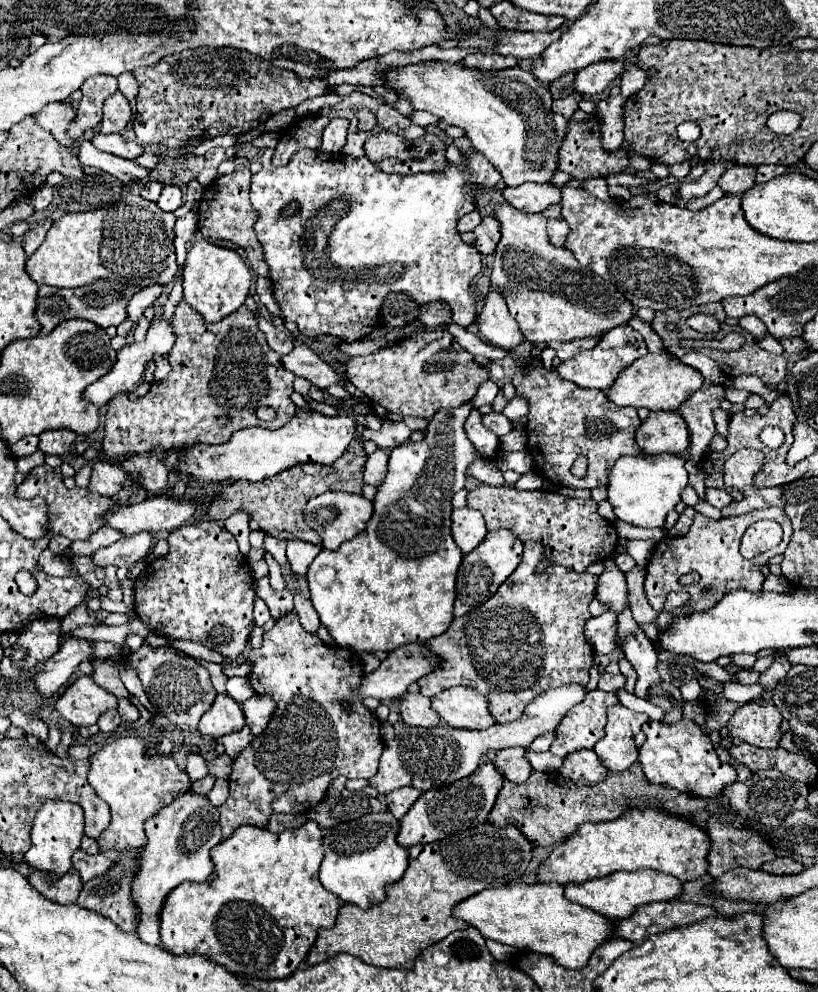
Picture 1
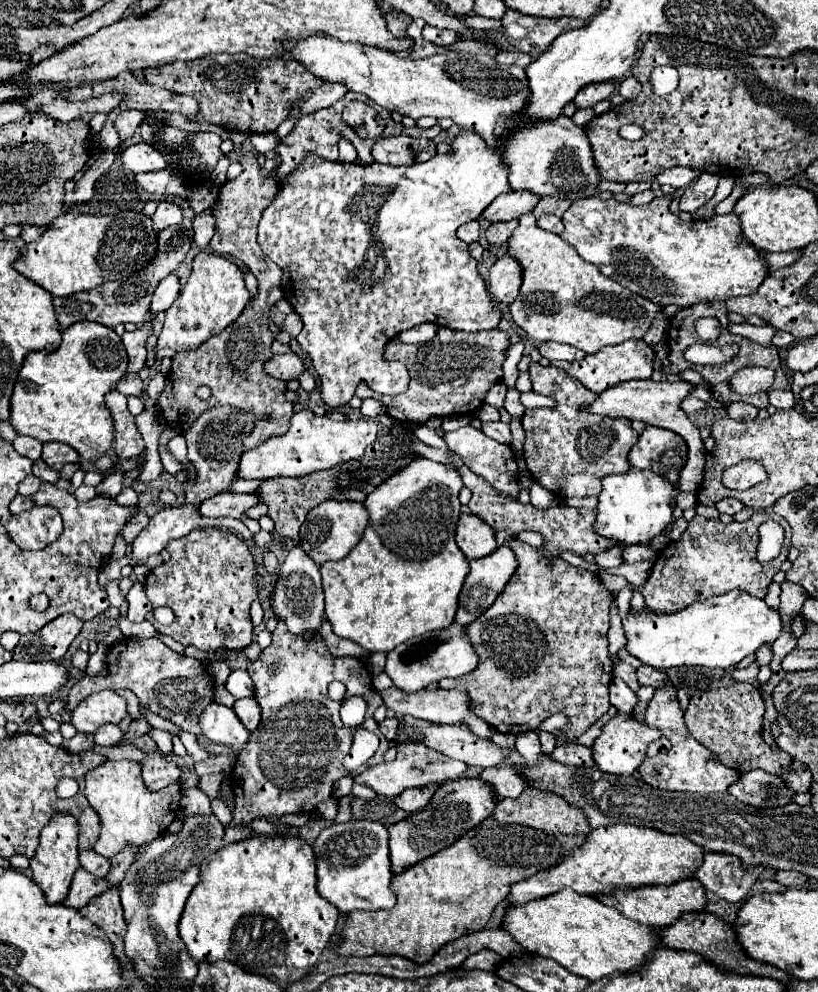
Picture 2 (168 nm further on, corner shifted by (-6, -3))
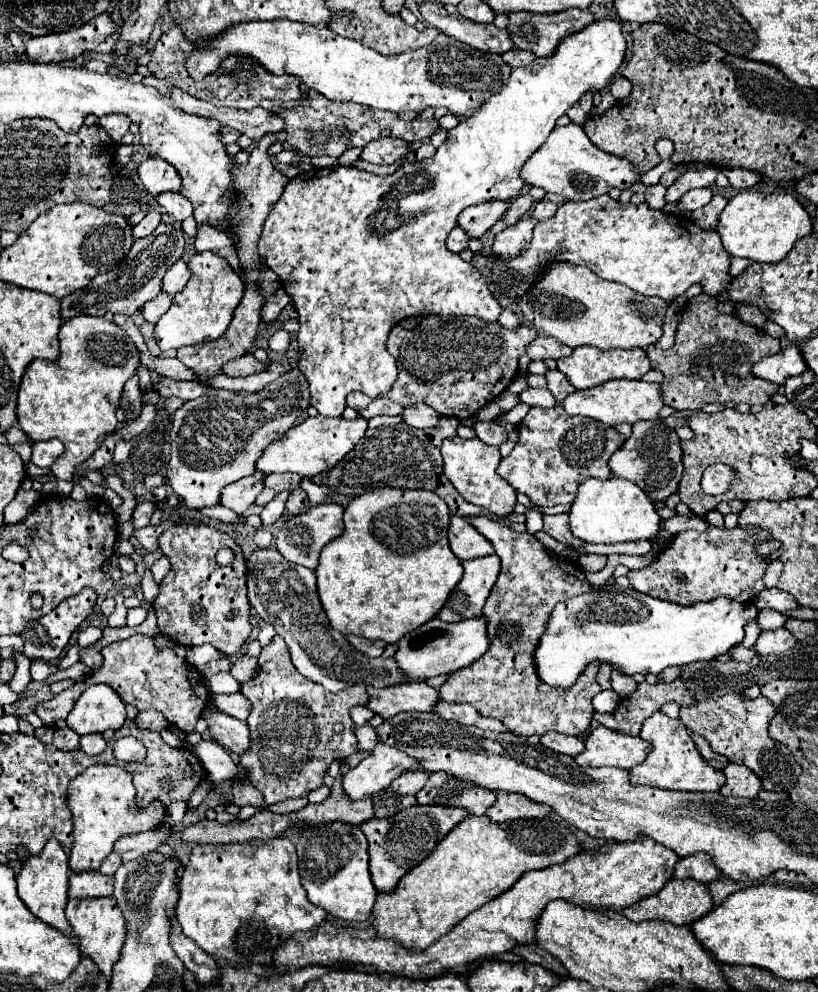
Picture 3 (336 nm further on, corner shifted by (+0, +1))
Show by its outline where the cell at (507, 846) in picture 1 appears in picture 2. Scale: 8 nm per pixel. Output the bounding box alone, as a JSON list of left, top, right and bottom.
[333,817,561,965]

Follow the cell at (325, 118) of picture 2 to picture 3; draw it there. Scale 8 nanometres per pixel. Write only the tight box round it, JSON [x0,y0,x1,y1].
[279,91,439,159]

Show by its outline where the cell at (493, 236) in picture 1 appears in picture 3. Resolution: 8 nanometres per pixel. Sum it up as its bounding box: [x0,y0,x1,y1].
[491,193,535,233]

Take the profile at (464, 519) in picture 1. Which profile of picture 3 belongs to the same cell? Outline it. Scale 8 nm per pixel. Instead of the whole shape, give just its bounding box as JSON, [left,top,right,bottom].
[447,517,493,559]

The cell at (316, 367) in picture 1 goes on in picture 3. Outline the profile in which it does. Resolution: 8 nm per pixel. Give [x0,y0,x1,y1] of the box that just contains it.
[221,355,267,377]

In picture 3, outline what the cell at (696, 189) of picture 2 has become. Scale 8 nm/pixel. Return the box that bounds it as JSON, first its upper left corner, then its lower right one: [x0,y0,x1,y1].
[677,189,713,213]

